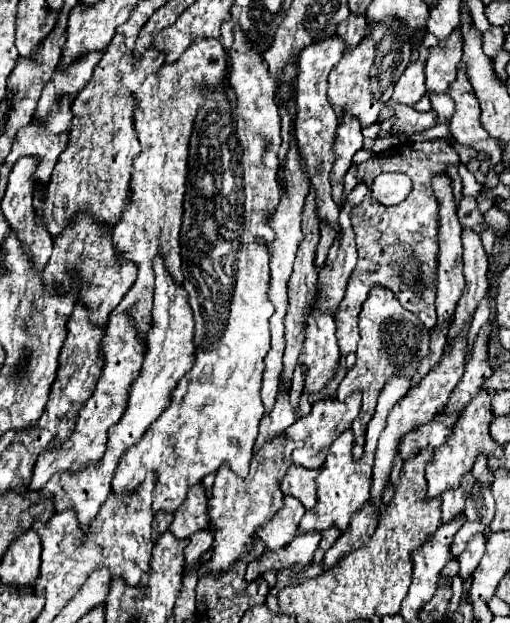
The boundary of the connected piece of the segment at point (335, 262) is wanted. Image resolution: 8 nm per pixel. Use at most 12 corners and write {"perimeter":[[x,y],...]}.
{"perimeter":[[358,183],[340,209],[342,237],[318,271],[318,305],[336,311],[356,267],[352,207],[368,195]]}

